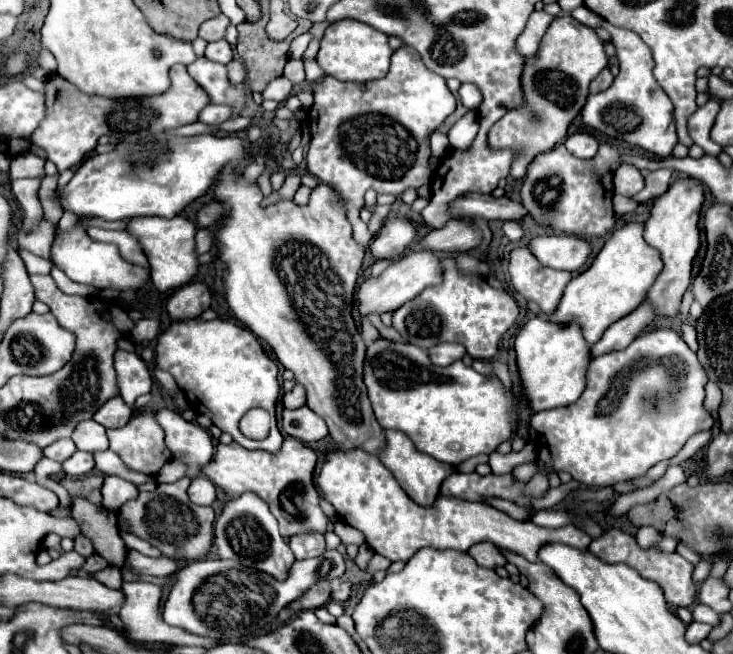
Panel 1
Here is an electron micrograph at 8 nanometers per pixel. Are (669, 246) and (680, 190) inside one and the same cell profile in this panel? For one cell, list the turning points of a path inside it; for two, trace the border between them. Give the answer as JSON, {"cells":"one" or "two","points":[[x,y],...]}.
{"cells":"one","points":[[670,202]]}

